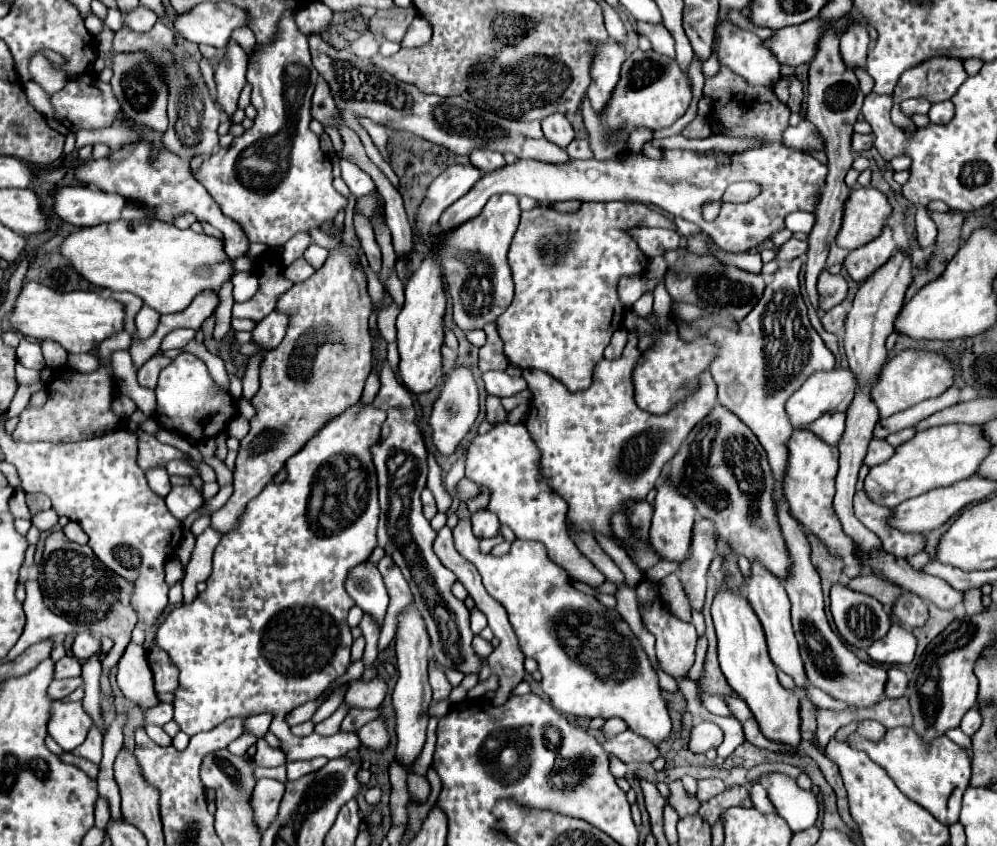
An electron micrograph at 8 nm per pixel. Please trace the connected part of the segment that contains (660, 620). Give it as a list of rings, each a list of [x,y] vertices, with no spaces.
[[[661,603],[641,611],[641,617],[647,631],[651,631],[657,639],[657,659],[661,667],[671,677],[685,675],[695,661],[695,627],[679,621]]]

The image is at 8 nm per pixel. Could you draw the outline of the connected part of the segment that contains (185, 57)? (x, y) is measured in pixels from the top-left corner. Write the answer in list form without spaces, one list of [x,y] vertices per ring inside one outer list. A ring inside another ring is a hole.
[[[163,23],[155,25],[147,33],[133,33],[133,29],[125,29],[125,25],[123,25],[115,33],[113,51],[131,51],[131,49],[133,51],[145,49],[145,51],[153,53],[157,59],[165,61],[165,65],[167,65],[165,81],[169,83],[169,109],[167,109],[169,127],[163,133],[163,145],[171,153],[185,157],[185,159],[213,153],[213,149],[219,145],[219,135],[217,135],[219,109],[209,99],[209,93],[207,93],[207,87],[205,87],[203,77],[201,77],[197,61],[193,61],[189,53],[185,53],[183,49],[177,47],[175,33]]]

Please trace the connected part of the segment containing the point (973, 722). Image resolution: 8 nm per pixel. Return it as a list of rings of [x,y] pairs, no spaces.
[[[973,707],[973,709],[969,709],[969,711],[965,713],[959,729],[961,729],[963,733],[967,733],[969,737],[973,737],[979,727],[981,727],[981,713],[979,713],[977,707]]]

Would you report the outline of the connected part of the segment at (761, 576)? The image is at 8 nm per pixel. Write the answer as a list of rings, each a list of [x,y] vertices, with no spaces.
[[[751,561],[751,575],[747,579],[747,601],[753,607],[753,611],[757,613],[761,625],[763,625],[771,661],[781,671],[791,675],[795,679],[797,687],[803,687],[807,683],[807,677],[805,677],[805,671],[803,671],[803,661],[799,657],[799,645],[797,645],[797,639],[793,635],[791,621],[789,621],[789,599],[787,599],[787,593],[783,589],[783,583],[777,581],[763,565],[757,565],[757,561]]]

